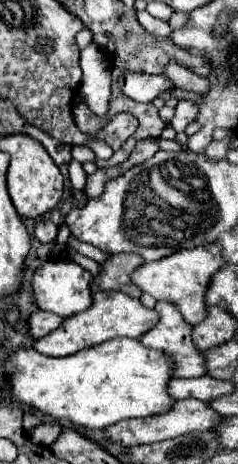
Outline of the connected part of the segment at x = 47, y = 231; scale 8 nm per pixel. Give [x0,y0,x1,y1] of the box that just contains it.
[35,221,57,243]

